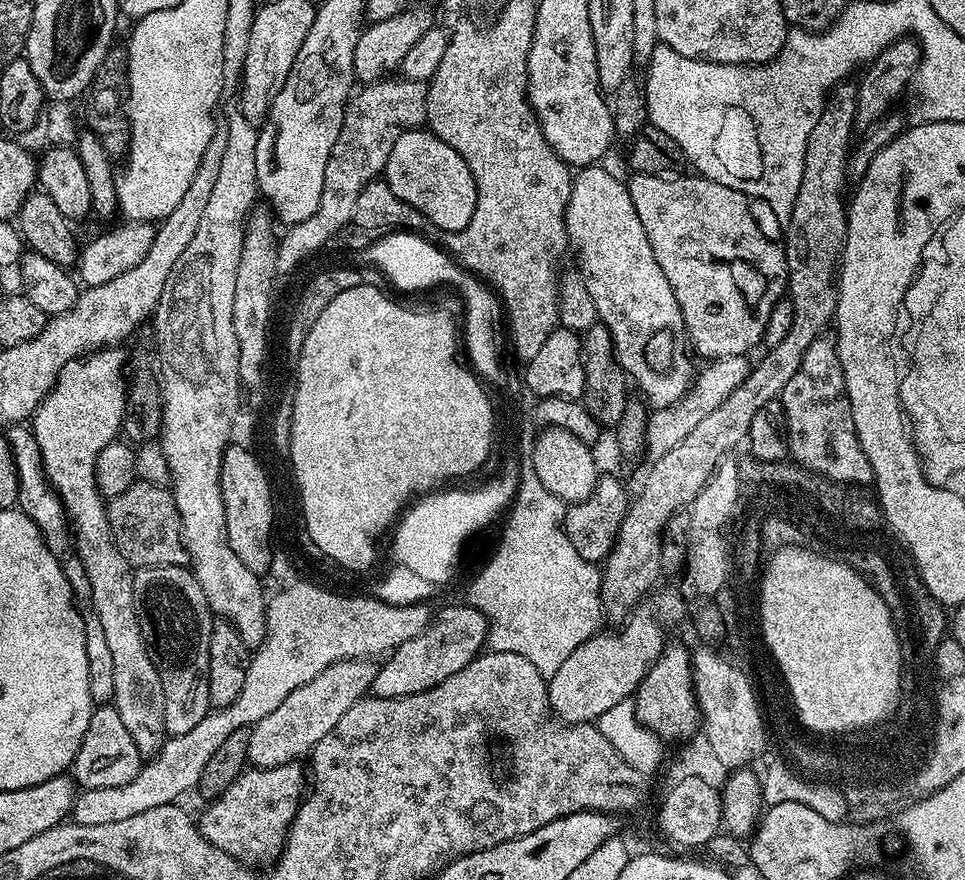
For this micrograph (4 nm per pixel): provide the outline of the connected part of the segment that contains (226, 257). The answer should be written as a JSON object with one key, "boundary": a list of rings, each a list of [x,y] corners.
{"boundary":[[[232,110],[228,116],[228,125],[223,125],[222,131],[226,134],[226,151],[222,154],[222,162],[218,169],[218,179],[214,182],[214,190],[210,194],[210,202],[206,202],[206,211],[202,214],[202,222],[198,222],[198,230],[194,238],[190,241],[190,246],[182,250],[178,262],[174,262],[174,270],[170,270],[170,278],[166,278],[166,286],[162,286],[162,298],[156,304],[154,321],[156,320],[156,344],[154,343],[154,360],[158,365],[158,375],[160,378],[160,390],[164,393],[164,413],[162,414],[162,426],[158,442],[162,446],[162,454],[166,454],[166,462],[170,466],[170,491],[176,509],[180,515],[180,525],[182,526],[182,538],[184,539],[184,549],[188,551],[190,561],[190,570],[196,575],[198,586],[202,586],[202,594],[206,598],[209,608],[217,617],[229,620],[238,630],[242,642],[249,649],[259,648],[264,640],[264,635],[268,632],[268,605],[266,603],[266,592],[260,585],[261,577],[255,572],[246,570],[244,563],[238,559],[238,554],[230,550],[230,542],[226,534],[226,510],[222,502],[222,490],[220,489],[220,470],[222,468],[222,458],[224,451],[230,447],[232,436],[232,423],[236,420],[236,411],[242,407],[242,381],[240,378],[240,367],[238,366],[238,338],[234,334],[234,282],[236,281],[236,267],[240,261],[240,255],[244,249],[244,226],[253,211],[254,205],[258,200],[258,189],[256,186],[256,167],[254,166],[254,154],[258,150],[258,138],[256,137],[257,125],[246,122],[244,115],[239,110]]]}

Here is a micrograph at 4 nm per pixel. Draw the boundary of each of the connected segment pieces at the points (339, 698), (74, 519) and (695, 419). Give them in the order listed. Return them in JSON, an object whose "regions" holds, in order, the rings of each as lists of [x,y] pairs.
{"regions":[[[[375,659],[343,660],[334,666],[326,666],[318,678],[306,682],[306,686],[298,686],[278,710],[270,710],[266,718],[262,718],[250,729],[250,750],[248,764],[257,768],[273,768],[299,761],[299,756],[307,757],[312,748],[330,730],[334,730],[338,718],[354,706],[361,698],[369,695],[378,667]]],[[[109,346],[85,355],[78,360],[71,360],[60,371],[56,385],[48,391],[46,398],[37,406],[30,417],[30,427],[38,442],[38,450],[42,454],[42,466],[48,483],[64,503],[74,537],[76,559],[82,562],[86,570],[86,578],[90,578],[90,594],[92,605],[98,614],[98,622],[114,661],[114,694],[111,703],[122,717],[126,730],[130,730],[130,738],[134,738],[134,746],[138,746],[141,757],[151,758],[156,755],[166,739],[166,714],[162,698],[162,678],[158,678],[158,670],[154,666],[146,642],[142,638],[142,626],[138,622],[138,614],[134,610],[133,567],[122,558],[118,546],[114,542],[114,534],[110,530],[108,510],[105,497],[100,495],[96,485],[96,463],[98,454],[107,444],[113,443],[121,435],[126,406],[126,352],[123,347]]],[[[727,356],[705,363],[705,368],[695,373],[692,386],[682,399],[669,408],[659,408],[649,415],[648,429],[644,432],[646,456],[649,456],[649,461],[654,462],[662,458],[666,450],[674,450],[674,446],[678,446],[678,442],[682,442],[682,438],[686,438],[686,434],[690,434],[690,430],[698,426],[698,422],[702,422],[706,414],[710,414],[710,410],[714,410],[722,402],[726,402],[726,398],[730,398],[733,390],[748,377],[750,364],[746,361],[744,356]]]]}

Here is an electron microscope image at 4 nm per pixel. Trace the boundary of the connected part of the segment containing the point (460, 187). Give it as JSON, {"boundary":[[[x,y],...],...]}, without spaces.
{"boundary":[[[423,127],[413,128],[411,132],[403,132],[403,134],[394,143],[394,148],[390,152],[389,160],[385,164],[382,173],[382,179],[385,184],[390,186],[390,190],[395,194],[401,202],[409,209],[413,208],[416,216],[424,216],[436,228],[442,229],[444,232],[461,232],[466,230],[466,226],[470,222],[470,218],[474,218],[474,206],[476,205],[476,183],[470,174],[470,166],[466,166],[466,162],[458,154],[458,150],[454,150],[442,138],[438,138],[431,130],[425,130]]]}

